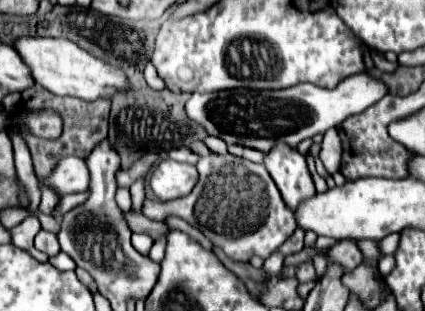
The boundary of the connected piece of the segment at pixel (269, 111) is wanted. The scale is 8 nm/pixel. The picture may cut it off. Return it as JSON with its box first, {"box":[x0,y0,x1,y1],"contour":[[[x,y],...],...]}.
{"box":[186,72,388,152],"contour":[[[360,72],[344,78],[336,88],[298,84],[282,90],[236,88],[212,94],[194,92],[186,102],[186,114],[210,136],[218,136],[226,144],[242,144],[268,152],[278,142],[286,142],[288,146],[296,148],[304,138],[324,134],[328,128],[336,126],[336,122],[344,122],[344,118],[360,114],[386,94],[388,90],[382,82],[376,82],[376,78],[368,78],[368,74]]]}

